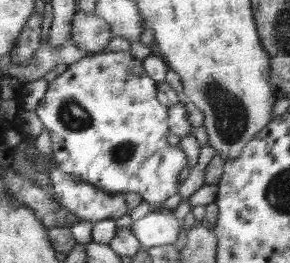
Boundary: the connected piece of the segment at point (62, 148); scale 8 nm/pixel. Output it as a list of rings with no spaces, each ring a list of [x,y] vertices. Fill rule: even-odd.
[[[103,50],[67,65],[61,76],[46,83],[45,94],[33,112],[41,120],[41,127],[49,131],[52,158],[57,160],[59,169],[90,181],[107,192],[139,193],[151,206],[177,194],[177,176],[188,163],[187,156],[178,146],[167,144],[167,108],[157,102],[157,84],[143,70],[141,60],[133,58],[129,52]]]

